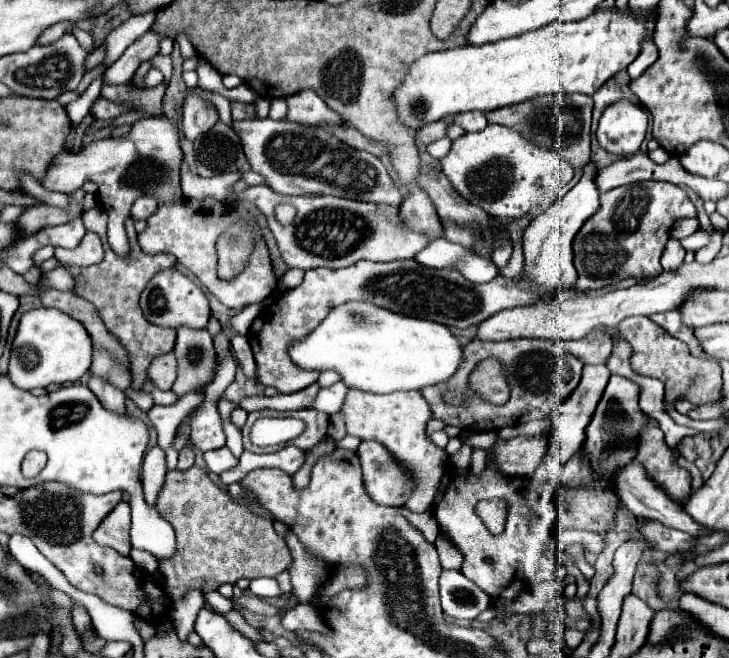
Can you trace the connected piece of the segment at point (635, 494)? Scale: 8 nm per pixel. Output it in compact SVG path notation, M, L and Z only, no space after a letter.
M629 464L621 470L621 474L617 474L615 478L617 486L615 486L615 494L619 496L621 500L621 506L629 506L633 514L643 514L647 518L653 518L653 520L659 520L661 524L665 526L671 526L671 528L677 528L677 530L683 530L691 536L705 536L709 534L709 530L697 526L697 522L693 522L693 518L689 518L689 514L685 514L683 506L675 500L671 500L669 494L665 494L665 490L653 482L653 478L649 478L643 470L641 464Z

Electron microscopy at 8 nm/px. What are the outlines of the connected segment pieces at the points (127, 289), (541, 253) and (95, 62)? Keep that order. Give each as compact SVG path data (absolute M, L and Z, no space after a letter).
M95 206L91 210L87 210L82 214L82 220L87 231L99 234L103 248L105 248L105 258L89 268L67 268L75 282L77 282L77 294L85 300L89 300L97 312L99 318L103 320L105 328L117 338L121 340L121 346L127 350L129 358L131 358L131 370L133 370L133 382L137 382L137 386L133 386L133 390L141 392L141 386L147 380L147 368L151 366L151 362L161 356L161 354L169 354L173 352L173 342L177 340L177 332L171 328L163 328L163 326L155 326L151 324L145 316L143 310L139 306L139 296L143 292L143 288L147 286L147 282L163 268L169 268L175 264L173 254L145 254L137 242L137 232L133 228L133 218L127 218L127 234L129 234L129 244L131 244L131 256L129 258L119 258L111 246L107 244L107 214L105 210L101 210L101 206Z
M589 162L585 166L585 174L565 194L565 198L555 202L547 212L533 218L531 224L525 228L525 272L521 280L507 280L497 276L491 282L473 284L455 270L425 268L413 258L393 262L361 260L353 266L339 270L307 270L303 282L297 288L283 292L271 306L263 308L249 328L247 340L253 348L257 362L257 380L261 380L261 384L275 386L281 394L293 394L311 386L319 378L319 372L297 370L297 366L293 366L293 360L287 354L289 342L305 338L305 334L311 334L321 324L325 314L333 310L333 306L341 306L345 302L373 302L397 314L441 322L451 328L469 328L473 324L481 324L483 320L501 310L527 306L539 302L543 296L555 296L563 286L573 286L573 282L577 280L577 270L573 266L573 238L577 230L581 230L583 222L599 210L601 192L597 190L595 176L597 164Z
M105 46L95 48L95 50L89 54L89 58L85 60L85 72L89 72L89 70L97 68L97 66L103 62L103 56L105 56Z

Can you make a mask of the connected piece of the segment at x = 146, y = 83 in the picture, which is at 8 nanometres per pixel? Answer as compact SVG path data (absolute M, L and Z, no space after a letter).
M151 68L147 74L145 74L145 80L137 86L137 88L153 88L153 86L159 86L163 82L163 74L157 70L157 68Z

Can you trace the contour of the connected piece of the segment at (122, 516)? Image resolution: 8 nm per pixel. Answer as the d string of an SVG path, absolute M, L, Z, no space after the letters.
M121 502L93 532L93 540L101 546L115 548L123 556L129 556L133 548L129 540L129 526L131 526L131 508L127 502Z

